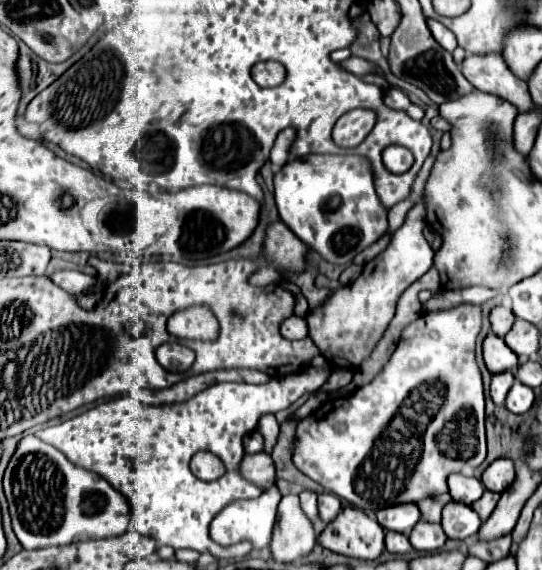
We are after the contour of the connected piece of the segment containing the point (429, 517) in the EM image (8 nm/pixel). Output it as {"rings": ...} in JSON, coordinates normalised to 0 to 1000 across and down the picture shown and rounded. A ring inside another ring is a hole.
{"rings":[[[803,868],[795,875],[780,875],[773,879],[773,893],[777,893],[777,904],[780,904],[780,914],[792,914],[792,918],[814,918],[814,896],[817,889],[832,879],[832,868]]]}

